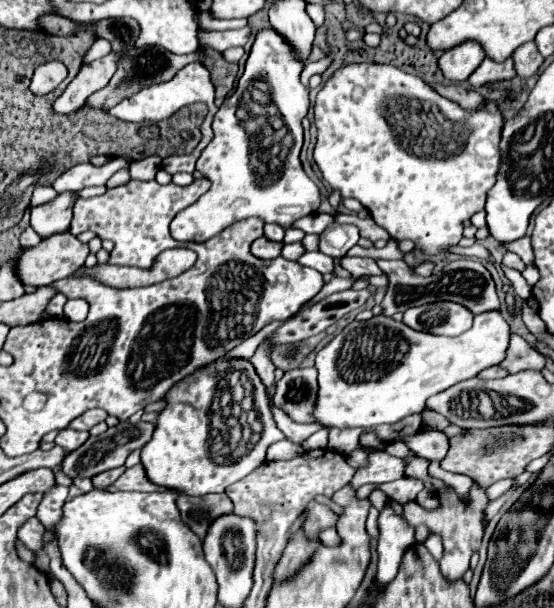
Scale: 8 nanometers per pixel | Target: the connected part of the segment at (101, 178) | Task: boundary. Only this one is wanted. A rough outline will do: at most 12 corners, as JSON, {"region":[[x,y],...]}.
{"region":[[110,158],[104,166],[82,162],[60,174],[56,192],[78,192],[104,186],[126,166],[124,158]]}

